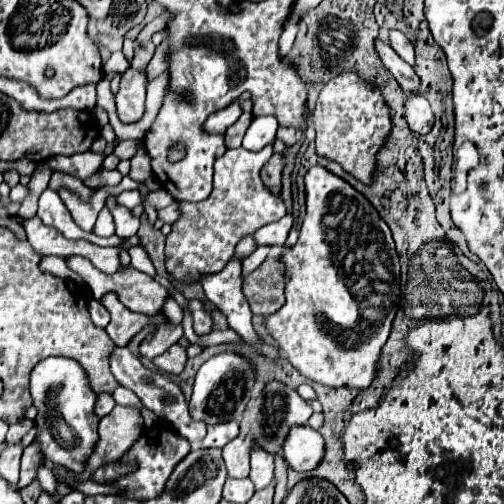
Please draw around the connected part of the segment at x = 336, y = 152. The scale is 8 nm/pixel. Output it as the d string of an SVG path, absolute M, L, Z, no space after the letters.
M342 71L330 79L312 109L312 121L316 129L316 153L342 165L342 169L354 175L364 185L374 183L376 155L386 147L388 135L394 127L388 103L378 87L368 85L356 71Z

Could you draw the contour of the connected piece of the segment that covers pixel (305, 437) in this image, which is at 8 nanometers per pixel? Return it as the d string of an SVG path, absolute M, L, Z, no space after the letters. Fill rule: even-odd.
M294 427L284 443L282 453L286 463L294 471L298 473L312 471L324 459L324 439L318 431L310 427Z

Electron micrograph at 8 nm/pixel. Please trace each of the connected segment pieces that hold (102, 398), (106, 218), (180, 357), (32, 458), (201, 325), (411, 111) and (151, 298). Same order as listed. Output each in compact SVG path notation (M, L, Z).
M100 393L98 397L96 397L96 415L98 417L104 417L104 415L108 415L112 409L114 409L114 399L112 399L112 395L108 395L108 393Z
M106 207L100 211L98 221L96 221L92 233L96 233L98 237L110 237L110 235L114 235L114 219L112 219L112 215L110 215L110 211Z
M176 343L170 349L166 349L162 355L154 357L152 361L154 361L158 371L170 373L170 375L180 375L184 365L186 365L186 349Z
M32 443L24 449L24 455L22 455L22 467L20 467L20 481L16 483L16 491L28 487L34 479L36 479L36 473L38 473L38 467L44 463L44 453L42 449Z
M192 299L190 301L190 309L192 309L192 317L194 317L194 331L196 335L208 335L214 331L214 323L210 313L206 311L206 305L202 301Z
M420 95L420 97L408 97L406 101L406 121L410 129L418 135L428 135L432 125L434 125L434 111L430 103Z
M68 257L68 265L72 271L76 271L92 289L94 299L102 299L106 293L116 293L118 299L126 305L132 305L132 311L138 313L148 313L148 317L156 315L156 313L164 313L164 301L170 297L170 291L166 287L162 287L160 283L156 283L152 277L136 271L132 265L130 267L122 267L118 273L114 275L106 275L102 271L98 271L86 257Z

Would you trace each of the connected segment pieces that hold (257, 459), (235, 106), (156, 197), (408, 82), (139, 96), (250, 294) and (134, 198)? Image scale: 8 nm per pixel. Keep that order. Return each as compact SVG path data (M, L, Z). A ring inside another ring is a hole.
M252 449L252 471L250 479L254 481L256 489L264 489L274 477L274 457L264 449Z
M234 101L232 105L228 105L228 109L222 109L222 111L216 111L208 117L208 121L204 123L206 131L208 133L224 133L230 125L234 125L238 121L238 117L242 115L242 109L240 109L240 103Z
M158 189L158 191L152 191L152 193L148 195L148 201L150 201L156 209L162 209L162 207L168 207L174 199L170 197L170 193L168 193L168 191Z
M376 41L376 49L384 61L384 65L388 67L388 71L394 75L394 79L398 81L398 85L402 87L404 93L420 93L420 77L416 75L416 71L402 61L388 43L384 41Z
M126 69L116 93L117 114L122 123L136 123L144 115L148 73L144 69Z
M268 257L258 269L244 277L244 295L254 315L276 313L284 305L284 263L280 257ZM282 281L282 289L280 289Z
M124 191L124 193L120 193L116 197L116 203L122 205L122 207L128 207L128 209L134 209L136 205L142 203L142 199L140 199L140 193L138 191Z

